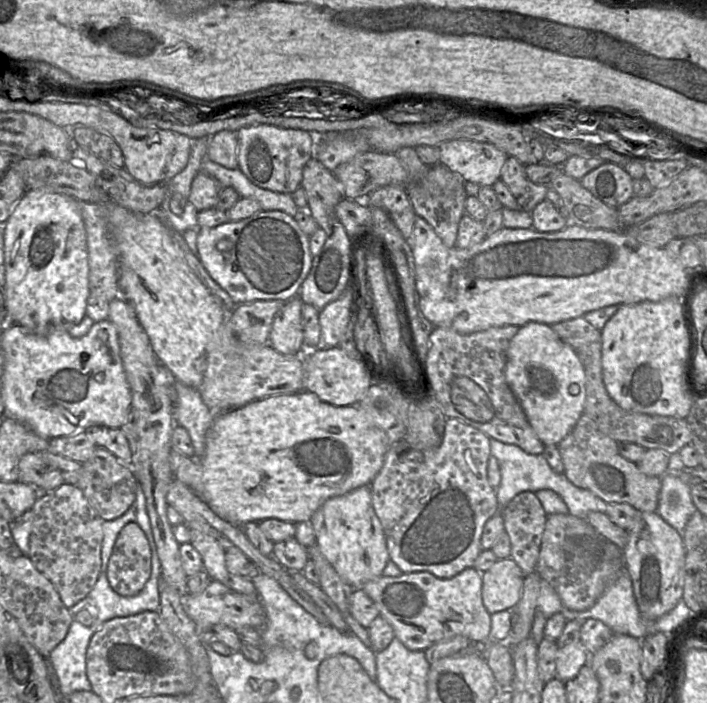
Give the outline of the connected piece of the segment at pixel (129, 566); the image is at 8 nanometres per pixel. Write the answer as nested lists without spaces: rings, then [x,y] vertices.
[[[129,522],[120,531],[108,562],[107,577],[119,595],[138,595],[152,571],[152,552],[148,538],[137,522]]]

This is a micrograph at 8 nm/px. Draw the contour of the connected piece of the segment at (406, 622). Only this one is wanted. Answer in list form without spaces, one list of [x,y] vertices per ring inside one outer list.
[[[467,568],[459,574],[442,579],[428,571],[403,573],[398,577],[380,577],[361,589],[374,601],[380,616],[392,626],[394,635],[412,651],[425,651],[433,644],[453,636],[464,636],[472,643],[490,639],[491,614],[482,599],[482,573]]]

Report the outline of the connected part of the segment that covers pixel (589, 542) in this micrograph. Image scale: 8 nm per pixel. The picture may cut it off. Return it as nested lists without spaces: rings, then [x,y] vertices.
[[[551,514],[547,515],[535,571],[554,588],[564,606],[585,611],[625,571],[623,550],[601,537],[586,518]]]

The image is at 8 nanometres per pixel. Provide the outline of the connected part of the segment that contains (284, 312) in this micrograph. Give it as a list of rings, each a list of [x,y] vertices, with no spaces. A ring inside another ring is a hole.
[[[298,295],[293,297],[273,319],[269,344],[281,354],[296,355],[303,344],[302,304]]]

